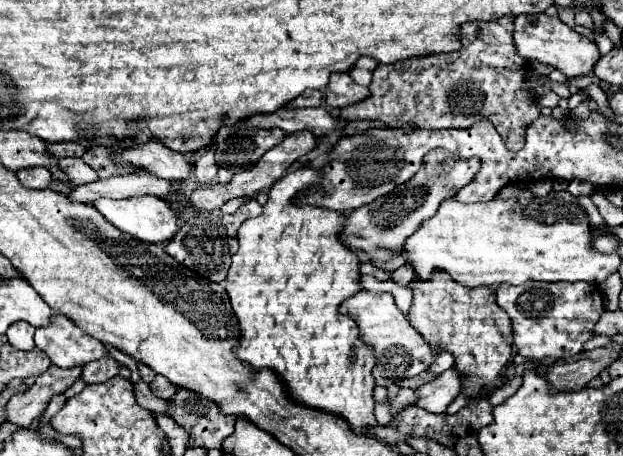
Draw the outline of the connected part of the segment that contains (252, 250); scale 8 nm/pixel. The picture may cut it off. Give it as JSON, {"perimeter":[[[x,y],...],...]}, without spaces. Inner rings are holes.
{"perimeter":[[[300,167],[290,175],[284,175],[272,185],[262,215],[244,221],[238,229],[240,247],[232,255],[232,265],[226,277],[226,293],[242,329],[236,357],[254,369],[276,369],[288,385],[294,401],[342,415],[358,433],[362,433],[376,423],[372,397],[376,385],[372,367],[376,359],[374,349],[360,337],[358,323],[338,311],[342,301],[362,291],[358,255],[338,237],[348,215],[320,209],[316,205],[298,205],[294,201],[302,191],[320,185],[322,179],[324,171],[312,167]]]}

